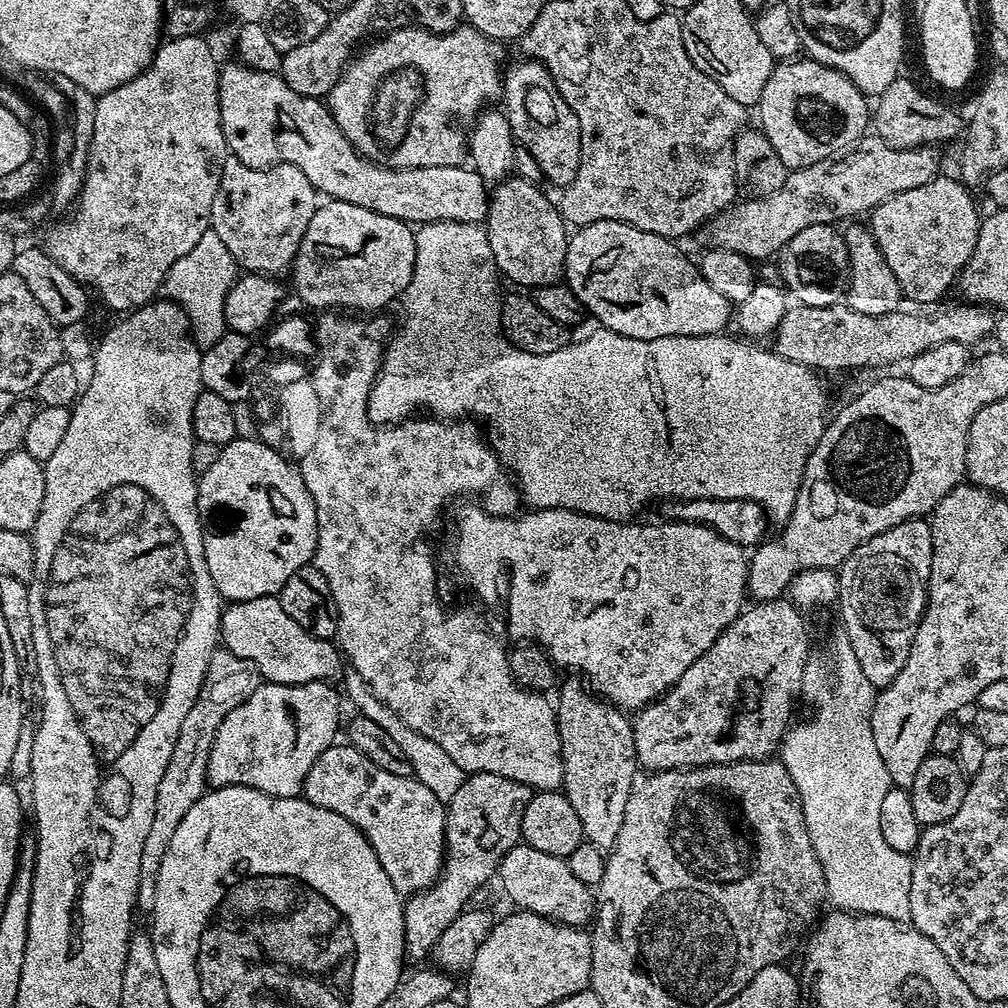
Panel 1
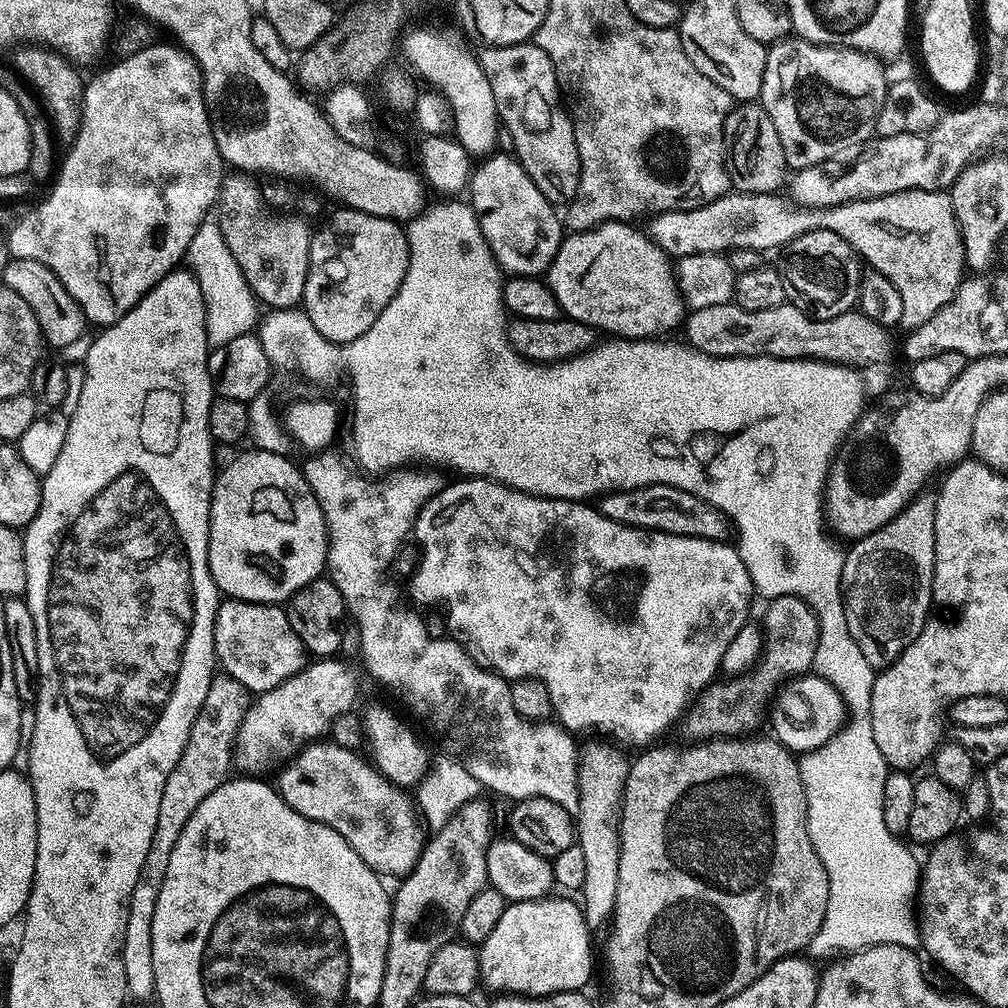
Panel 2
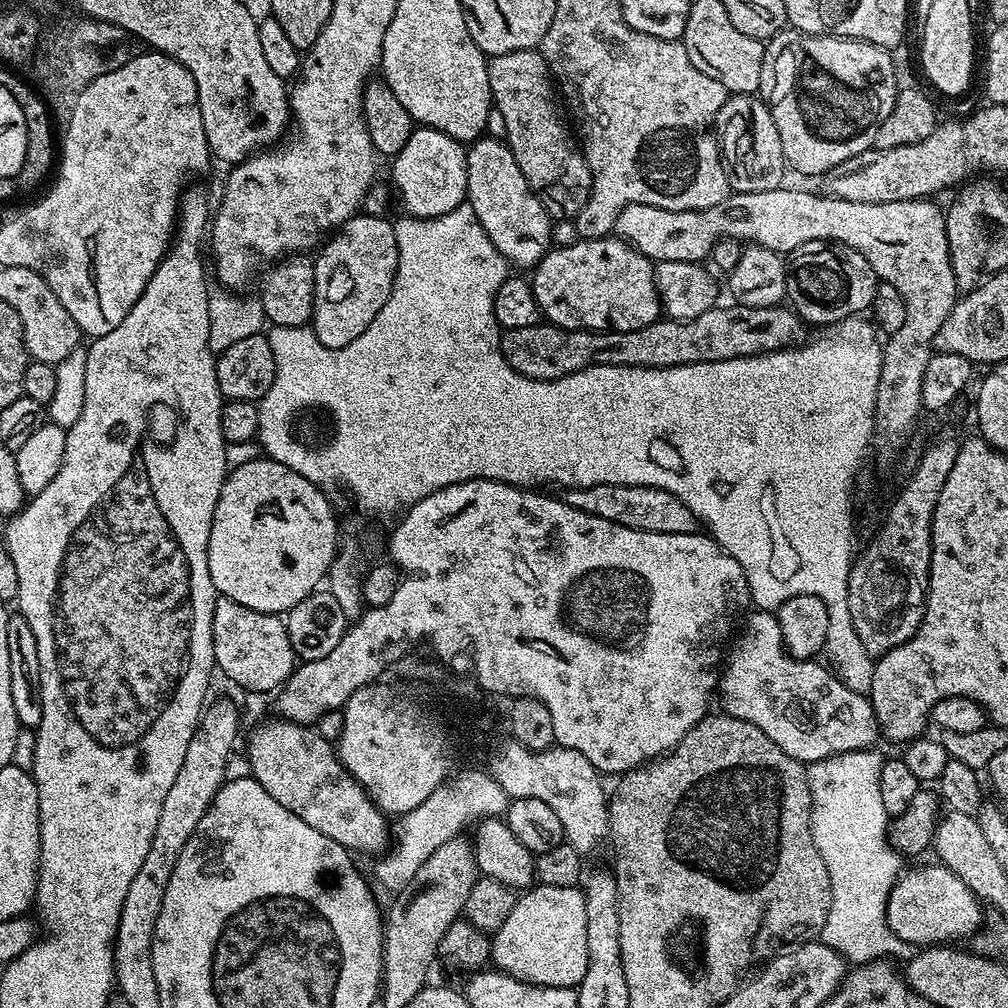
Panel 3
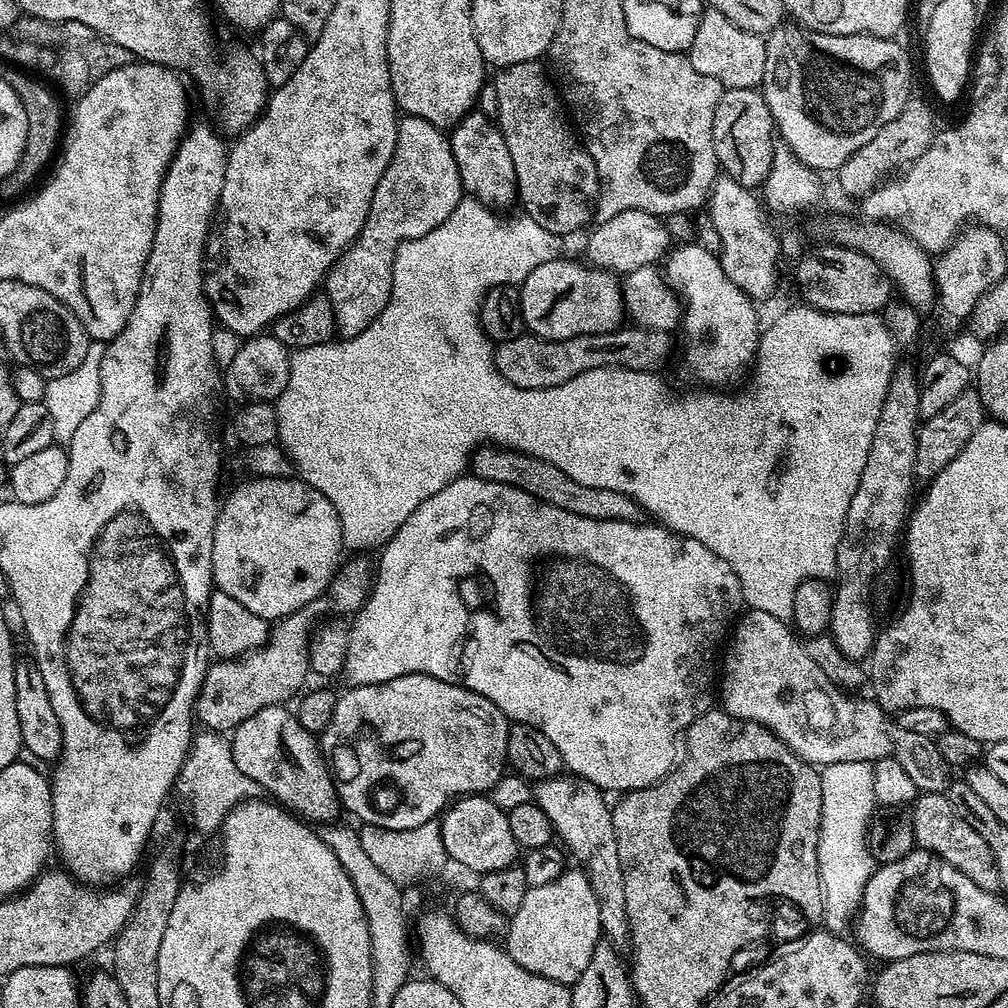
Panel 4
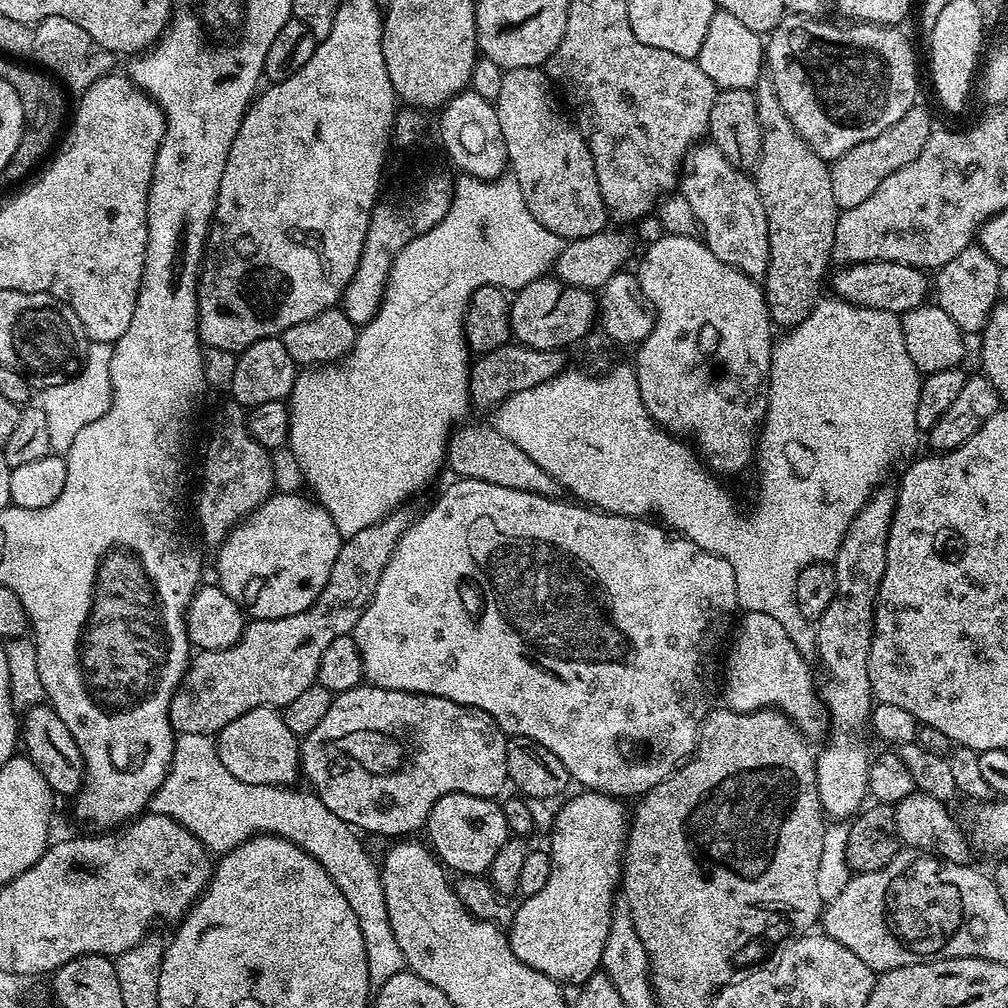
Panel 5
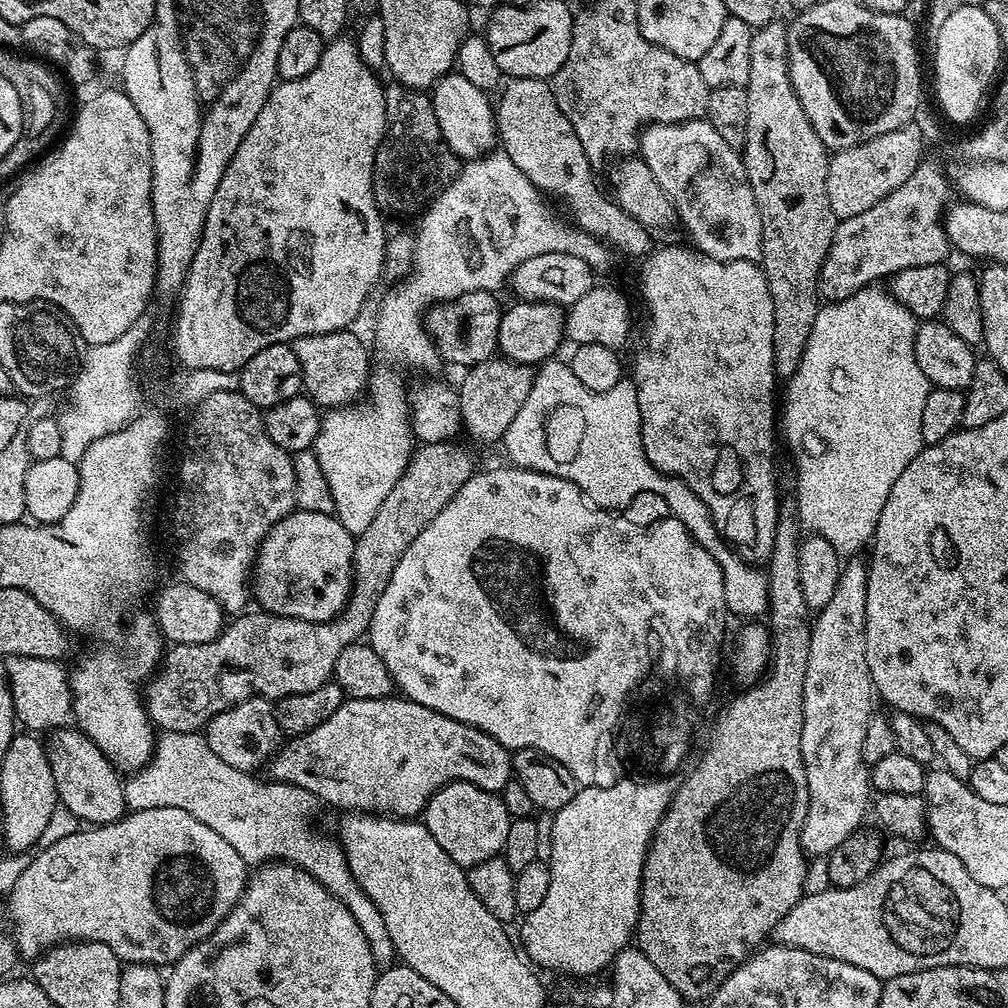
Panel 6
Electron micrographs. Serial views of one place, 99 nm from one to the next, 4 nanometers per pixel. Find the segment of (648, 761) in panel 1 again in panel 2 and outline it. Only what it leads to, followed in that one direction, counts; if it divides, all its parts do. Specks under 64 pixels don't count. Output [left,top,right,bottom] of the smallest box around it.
[682,596,821,742]

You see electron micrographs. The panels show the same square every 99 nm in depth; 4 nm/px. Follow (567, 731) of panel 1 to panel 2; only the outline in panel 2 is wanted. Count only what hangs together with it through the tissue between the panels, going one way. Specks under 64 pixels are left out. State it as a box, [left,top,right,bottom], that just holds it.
[574,743,629,929]

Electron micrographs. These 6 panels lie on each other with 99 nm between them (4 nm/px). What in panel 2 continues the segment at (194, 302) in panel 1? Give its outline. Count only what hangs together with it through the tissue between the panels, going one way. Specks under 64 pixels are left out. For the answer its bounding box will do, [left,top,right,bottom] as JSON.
[186,218,258,346]

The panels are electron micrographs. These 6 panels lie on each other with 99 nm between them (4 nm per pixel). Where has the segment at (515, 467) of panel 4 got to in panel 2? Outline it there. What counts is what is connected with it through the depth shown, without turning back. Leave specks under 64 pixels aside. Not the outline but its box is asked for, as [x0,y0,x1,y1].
[598,484,730,540]

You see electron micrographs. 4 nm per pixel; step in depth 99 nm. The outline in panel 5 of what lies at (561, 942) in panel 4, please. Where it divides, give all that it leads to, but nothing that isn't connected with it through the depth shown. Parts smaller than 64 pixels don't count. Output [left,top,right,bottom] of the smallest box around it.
[510,790,626,986]

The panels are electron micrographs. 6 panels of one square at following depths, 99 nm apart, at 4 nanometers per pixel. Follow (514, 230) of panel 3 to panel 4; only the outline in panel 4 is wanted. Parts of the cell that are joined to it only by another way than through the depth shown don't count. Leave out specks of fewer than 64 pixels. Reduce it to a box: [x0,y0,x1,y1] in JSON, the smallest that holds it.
[450,110,517,210]

